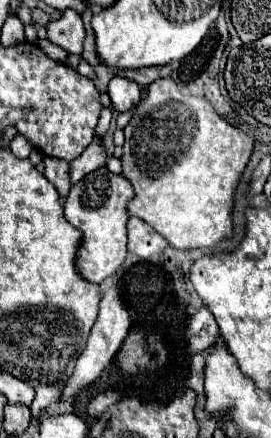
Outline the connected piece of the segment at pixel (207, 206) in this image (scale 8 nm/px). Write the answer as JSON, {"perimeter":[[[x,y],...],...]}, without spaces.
{"perimeter":[[[157,79],[147,87],[145,99],[137,105],[125,131],[123,175],[133,185],[133,199],[127,205],[131,215],[147,221],[177,249],[213,247],[233,235],[231,211],[239,177],[253,153],[253,139],[227,123],[205,97],[185,95],[173,79]]]}

